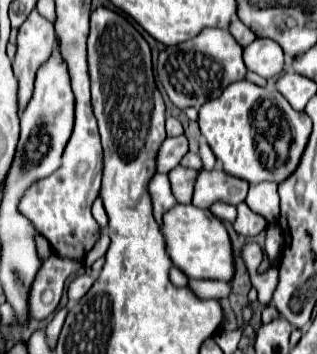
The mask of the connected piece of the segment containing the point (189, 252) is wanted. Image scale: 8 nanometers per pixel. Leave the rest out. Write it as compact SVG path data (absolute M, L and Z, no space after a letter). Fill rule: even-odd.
M176 205L164 215L164 239L170 259L178 269L182 269L190 279L216 279L230 283L236 275L232 241L226 227L206 209L196 209L194 205Z

